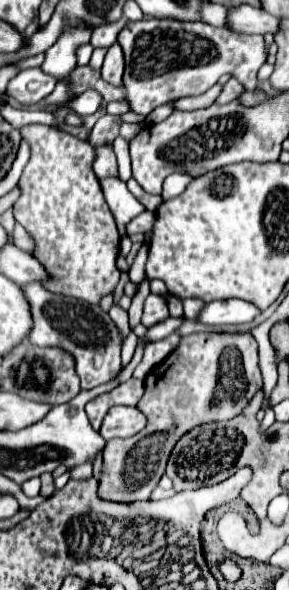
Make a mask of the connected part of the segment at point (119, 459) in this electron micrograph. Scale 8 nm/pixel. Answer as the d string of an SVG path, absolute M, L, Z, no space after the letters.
M203 332L181 338L179 346L145 378L145 394L137 408L147 416L147 426L131 438L107 440L97 496L123 504L149 500L177 438L195 424L237 416L261 386L257 342L251 334Z

